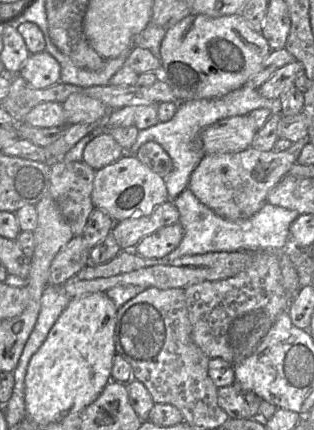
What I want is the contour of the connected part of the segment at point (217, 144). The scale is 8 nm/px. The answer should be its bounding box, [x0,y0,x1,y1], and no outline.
[201,115,258,154]

